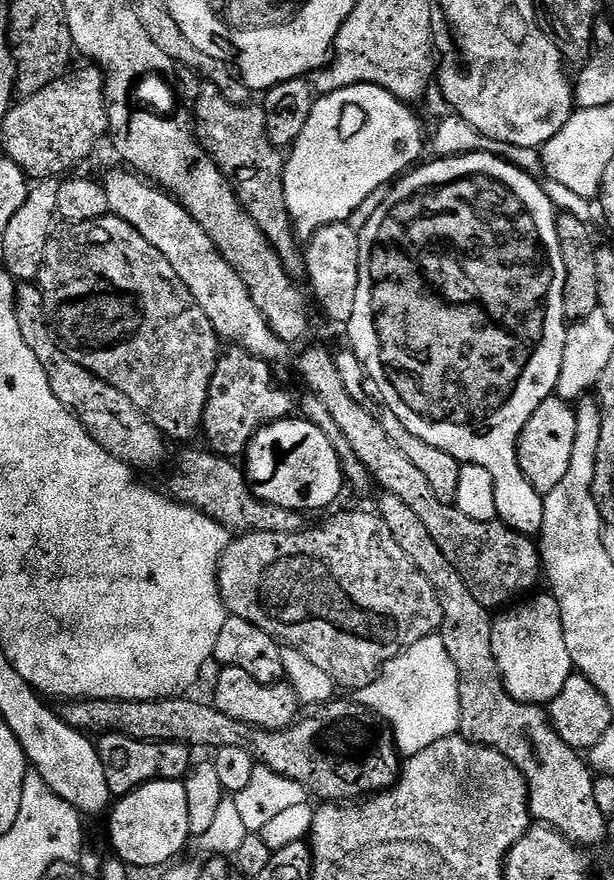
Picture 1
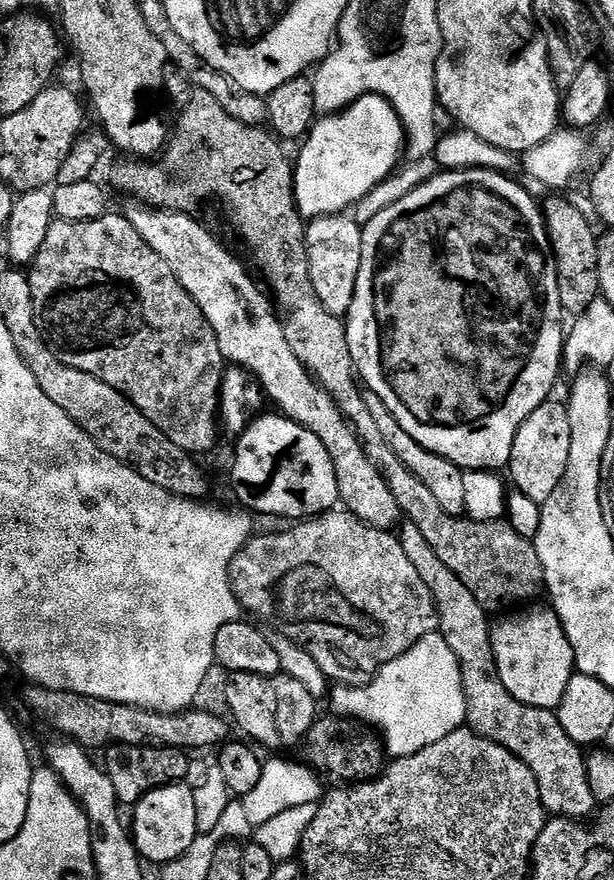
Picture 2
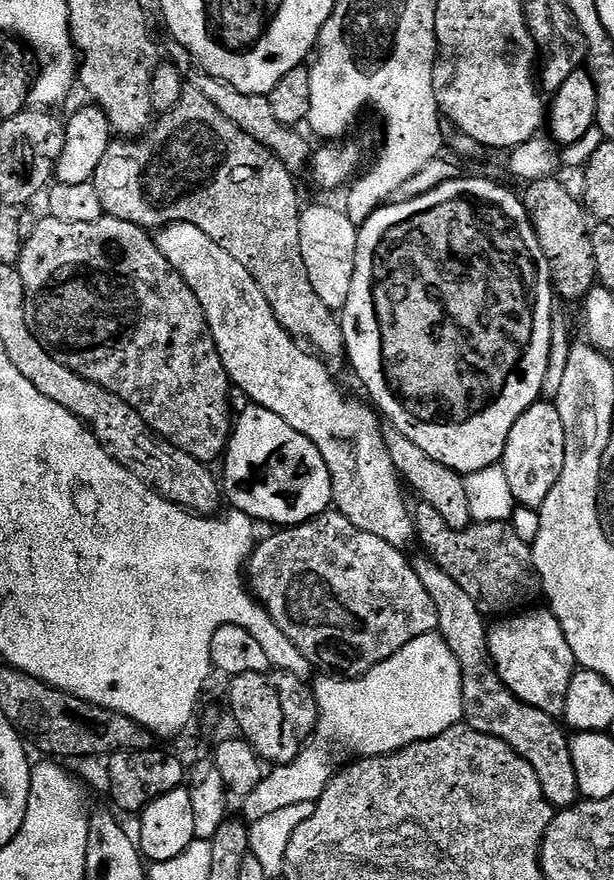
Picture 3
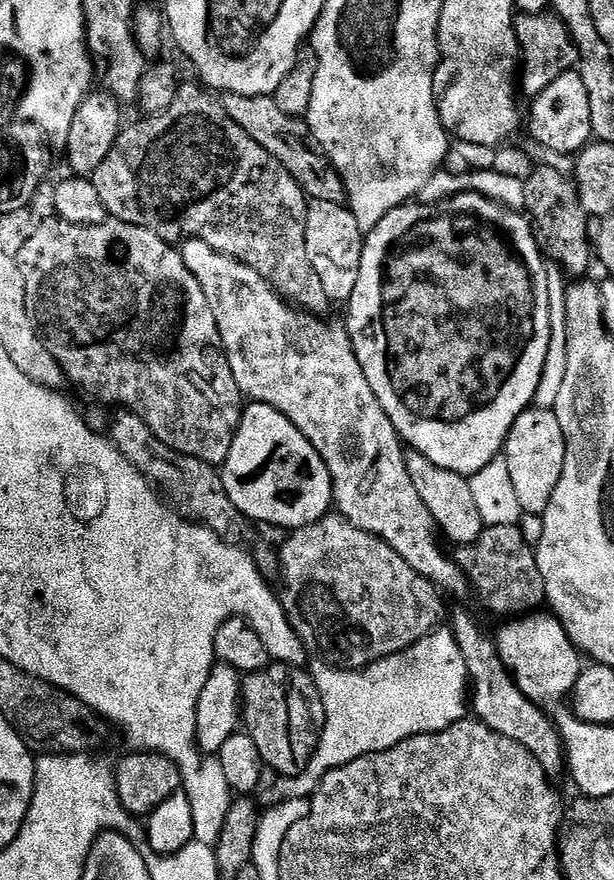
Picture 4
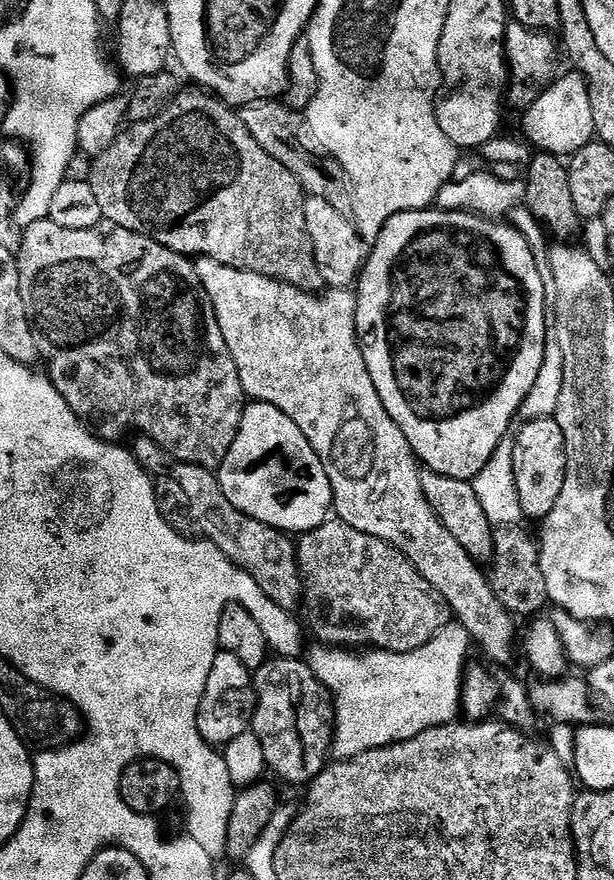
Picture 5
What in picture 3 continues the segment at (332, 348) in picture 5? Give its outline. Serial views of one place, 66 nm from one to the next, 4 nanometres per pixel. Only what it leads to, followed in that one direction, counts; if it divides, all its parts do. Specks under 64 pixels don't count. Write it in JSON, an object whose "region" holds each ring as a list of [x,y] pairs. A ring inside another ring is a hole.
{"region":[[[170,224],[166,228],[159,229],[154,239],[158,250],[162,250],[170,266],[176,269],[176,273],[183,278],[186,286],[194,290],[208,319],[212,337],[228,371],[229,381],[235,387],[237,384],[252,399],[249,401],[255,407],[265,408],[278,414],[278,418],[282,418],[286,426],[294,426],[298,434],[310,438],[310,442],[318,446],[330,470],[333,505],[347,520],[354,522],[358,530],[366,530],[366,534],[374,534],[390,542],[390,546],[401,550],[407,549],[407,544],[412,539],[415,541],[418,536],[416,521],[413,509],[410,504],[408,508],[408,500],[404,497],[405,485],[396,472],[391,454],[388,452],[386,432],[380,429],[382,420],[377,409],[363,399],[360,401],[356,396],[347,396],[336,385],[336,380],[332,377],[335,375],[330,371],[327,363],[307,347],[301,346],[296,337],[280,325],[272,304],[266,298],[266,294],[262,294],[250,270],[246,270],[246,266],[242,266],[238,258],[230,258],[230,254],[226,254],[226,250],[222,250],[222,246],[214,242],[214,238],[202,234],[198,226]]]}

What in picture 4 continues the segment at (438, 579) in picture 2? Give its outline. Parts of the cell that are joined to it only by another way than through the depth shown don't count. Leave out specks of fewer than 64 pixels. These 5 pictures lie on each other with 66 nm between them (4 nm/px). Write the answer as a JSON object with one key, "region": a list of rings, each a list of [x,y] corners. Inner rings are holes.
{"region":[[[464,608],[458,609],[453,616],[451,613],[450,630],[455,634],[458,646],[462,650],[462,658],[466,658],[466,670],[470,681],[470,708],[471,711],[472,708],[476,711],[473,712],[475,719],[481,720],[490,730],[518,742],[518,746],[526,746],[526,750],[530,750],[530,754],[534,754],[534,758],[538,758],[538,762],[548,772],[549,777],[556,778],[559,772],[563,773],[566,768],[566,757],[564,754],[564,740],[560,737],[559,730],[556,729],[551,718],[538,705],[530,702],[530,698],[526,698],[526,694],[522,694],[522,690],[518,690],[518,686],[508,673],[508,668],[498,654],[495,639],[491,635],[487,636],[480,629],[479,622]]]}

